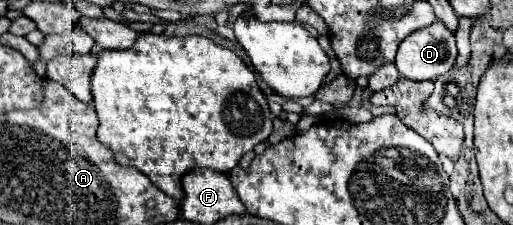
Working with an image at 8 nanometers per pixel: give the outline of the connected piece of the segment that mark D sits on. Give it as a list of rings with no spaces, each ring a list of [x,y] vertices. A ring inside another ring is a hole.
[[[436,20],[436,24],[430,24],[428,28],[420,28],[420,32],[412,32],[412,36],[406,36],[404,42],[400,44],[396,60],[394,60],[400,76],[404,76],[408,80],[438,78],[438,76],[446,74],[448,70],[452,70],[454,62],[456,62],[454,34],[448,32],[448,28],[444,28],[444,24],[440,24],[440,20]]]

